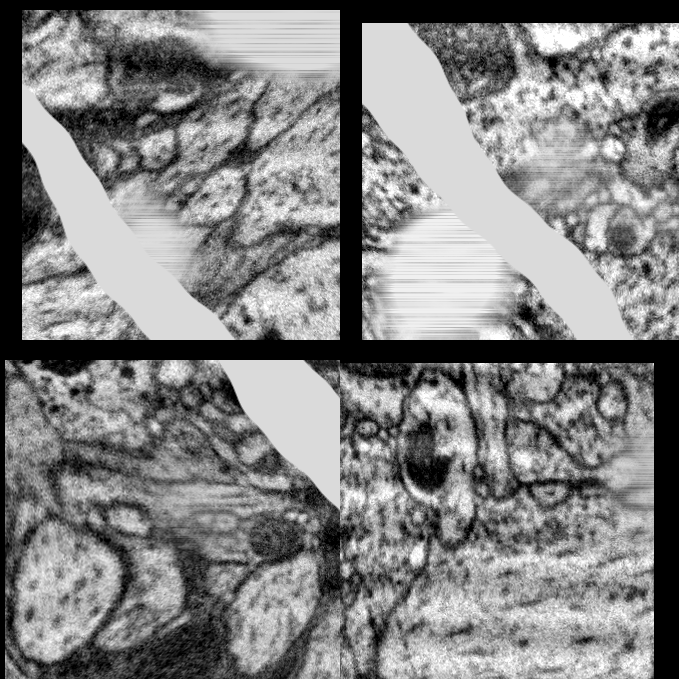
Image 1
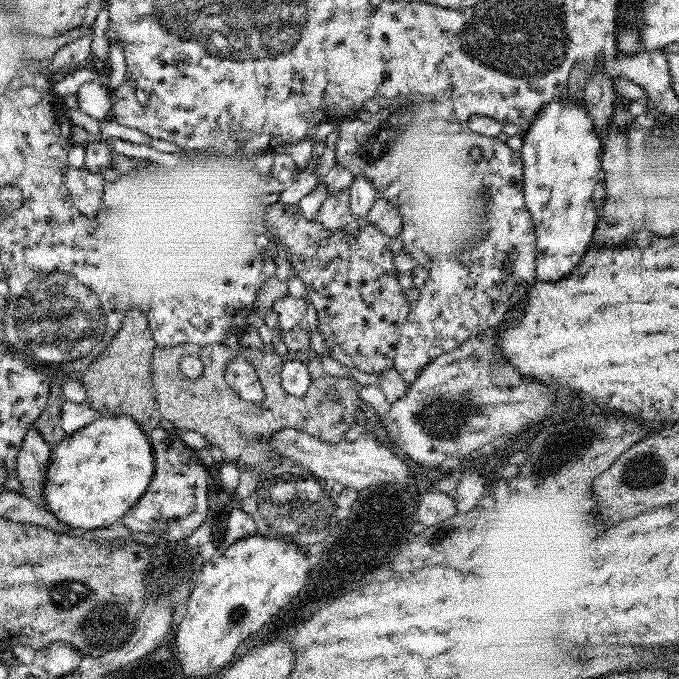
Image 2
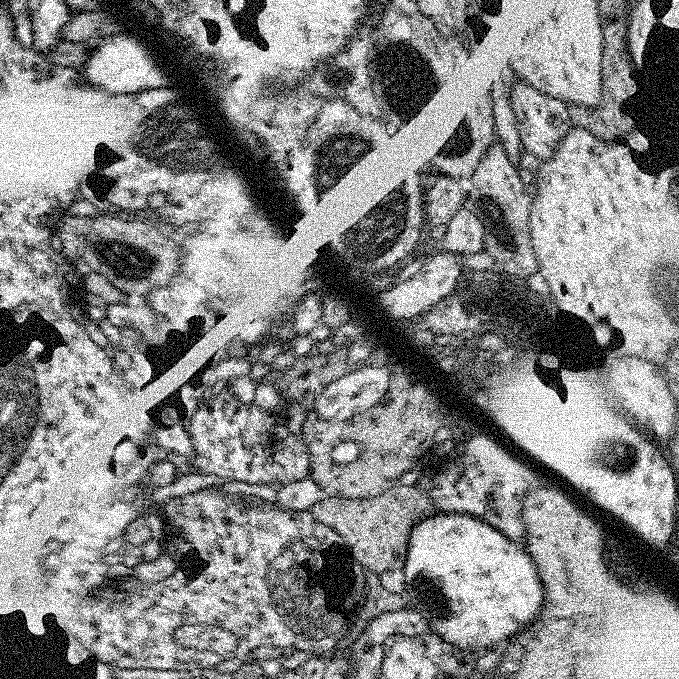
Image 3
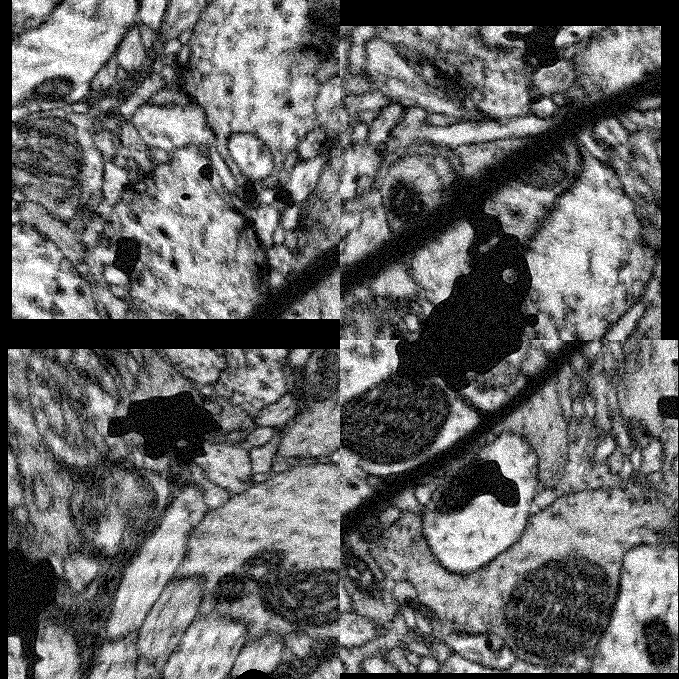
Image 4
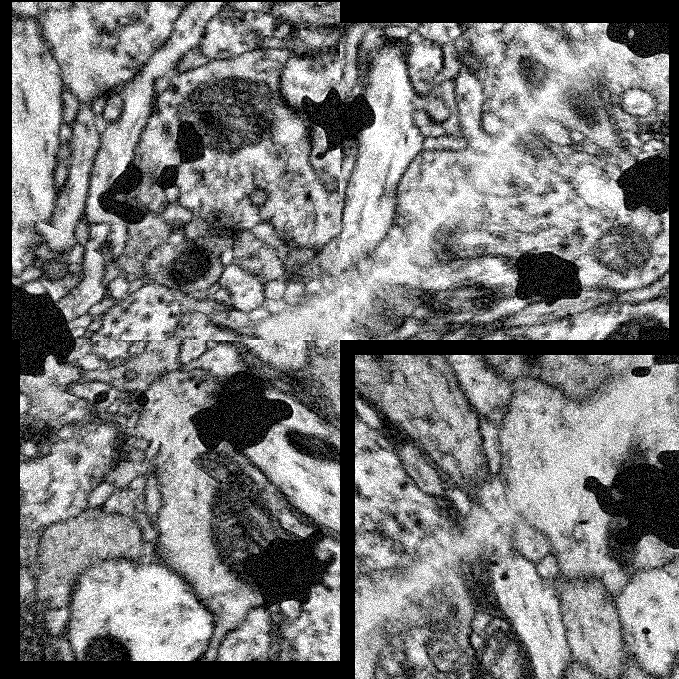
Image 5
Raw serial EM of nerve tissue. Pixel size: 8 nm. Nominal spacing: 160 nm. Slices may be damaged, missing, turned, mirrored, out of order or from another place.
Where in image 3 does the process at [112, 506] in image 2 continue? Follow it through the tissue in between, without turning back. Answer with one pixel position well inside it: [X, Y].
[471, 586]

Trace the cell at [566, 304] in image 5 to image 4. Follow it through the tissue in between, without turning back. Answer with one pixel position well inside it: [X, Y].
[31, 212]

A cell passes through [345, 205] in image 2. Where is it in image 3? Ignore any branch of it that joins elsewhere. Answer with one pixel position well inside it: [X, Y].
[222, 277]

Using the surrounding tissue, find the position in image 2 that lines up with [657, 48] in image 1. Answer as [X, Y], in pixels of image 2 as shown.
[435, 37]

